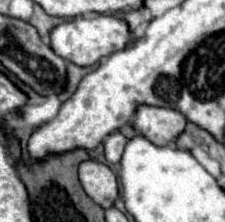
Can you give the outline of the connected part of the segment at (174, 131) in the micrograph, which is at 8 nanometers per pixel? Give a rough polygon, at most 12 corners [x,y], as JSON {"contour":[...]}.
{"contour":[[139,105],[131,125],[153,145],[185,129],[177,109]]}

